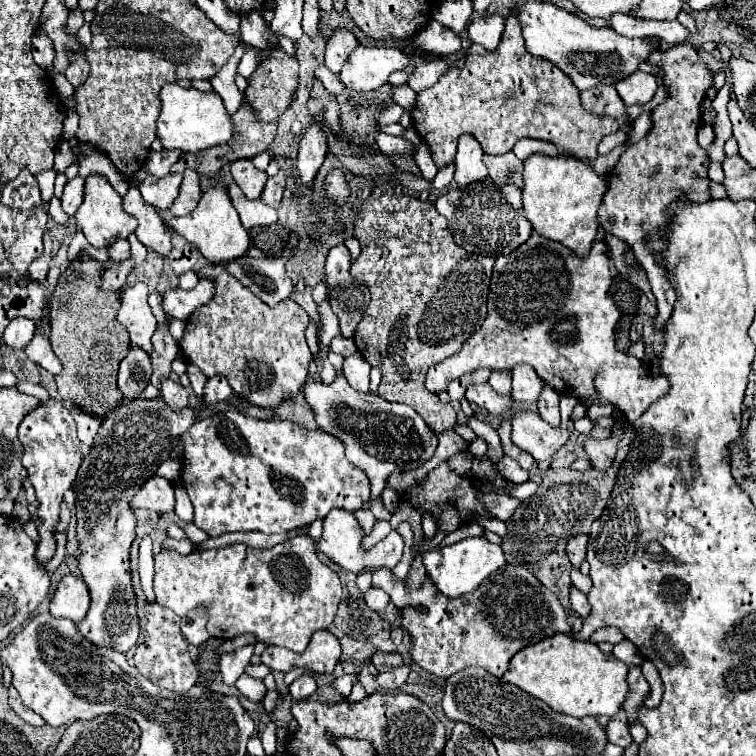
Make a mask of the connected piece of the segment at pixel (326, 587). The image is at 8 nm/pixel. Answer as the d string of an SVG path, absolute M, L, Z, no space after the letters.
M296 536L266 550L232 544L216 550L194 550L186 556L174 550L160 550L154 558L158 604L178 616L202 602L212 606L208 632L222 640L252 632L264 644L304 652L310 636L332 624L342 598L338 574L318 560L316 544L310 536Z

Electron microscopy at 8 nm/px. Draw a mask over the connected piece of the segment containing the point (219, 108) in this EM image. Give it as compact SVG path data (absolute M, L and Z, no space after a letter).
M166 84L160 92L162 110L158 118L156 136L160 138L166 150L182 150L182 152L202 152L206 148L224 144L234 134L232 114L228 114L224 100L218 92L200 92L194 88L180 88L178 84Z

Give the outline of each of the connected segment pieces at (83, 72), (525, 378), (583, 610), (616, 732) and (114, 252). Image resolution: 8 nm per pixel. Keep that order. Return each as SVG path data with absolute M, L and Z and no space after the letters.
M80 54L80 56L74 56L74 58L72 58L72 64L70 64L68 70L66 70L68 82L70 82L74 88L78 88L80 84L86 82L88 74L90 74L90 66L86 64L86 58L84 58L82 54Z
M518 364L512 370L512 398L516 402L536 406L538 396L542 394L542 388L544 388L544 382L538 378L532 366Z
M576 586L570 588L570 604L580 614L580 618L586 618L590 614L590 604L586 600L586 594L582 594Z
M610 720L610 724L606 726L606 734L608 734L608 740L612 744L618 744L622 748L628 748L632 744L632 736L628 732L628 724L624 724L620 720Z
M116 238L112 244L110 244L110 262L116 264L116 262L122 262L130 256L130 246L128 246L128 240L126 238Z

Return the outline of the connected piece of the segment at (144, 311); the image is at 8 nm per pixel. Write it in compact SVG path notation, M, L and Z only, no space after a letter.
M138 282L122 290L122 306L116 320L130 332L130 342L148 354L152 352L152 334L156 330L156 318L148 306L148 286Z

